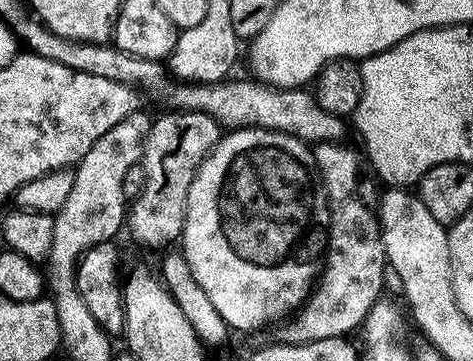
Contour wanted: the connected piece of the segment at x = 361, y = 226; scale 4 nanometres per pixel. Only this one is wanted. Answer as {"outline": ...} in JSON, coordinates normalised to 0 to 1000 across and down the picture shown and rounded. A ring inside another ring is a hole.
{"outline":[[[700,391],[666,404],[668,468],[677,479],[677,501],[693,543],[702,640],[693,651],[693,695],[681,737],[681,753],[649,834],[634,848],[615,884],[603,886],[590,903],[594,956],[653,956],[681,950],[681,939],[734,936],[767,903],[782,861],[812,820],[812,753],[820,756],[825,737],[816,684],[810,673],[810,629],[803,623],[803,582],[799,576],[797,504],[765,432],[763,416],[742,413],[736,396]]]}

